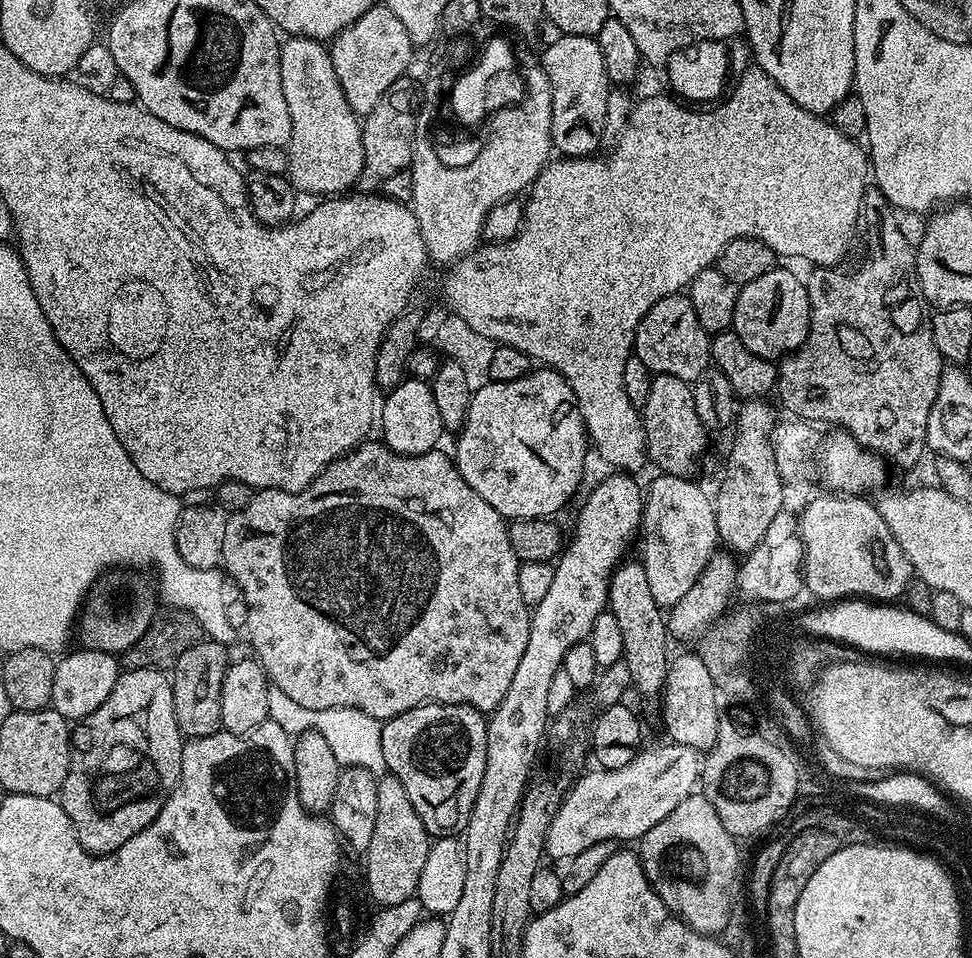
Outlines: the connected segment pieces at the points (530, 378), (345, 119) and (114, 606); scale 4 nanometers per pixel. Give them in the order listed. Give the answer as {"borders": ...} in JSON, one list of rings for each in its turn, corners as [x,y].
{"borders":[[[[547,366],[533,367],[522,378],[514,378],[514,382],[498,382],[494,380],[484,382],[481,388],[479,385],[472,393],[472,401],[468,407],[464,425],[460,428],[455,438],[457,440],[454,459],[456,468],[462,474],[462,478],[466,478],[466,482],[470,482],[470,486],[474,490],[478,490],[478,494],[482,494],[482,498],[486,498],[486,502],[490,502],[490,506],[494,506],[494,510],[498,510],[498,514],[508,522],[514,520],[542,520],[555,517],[555,512],[571,498],[576,487],[579,486],[580,479],[584,476],[584,459],[587,458],[588,452],[590,456],[590,441],[587,432],[584,431],[584,419],[578,410],[578,402],[574,398],[574,390],[570,390],[570,386],[566,382],[566,378],[562,378],[562,374],[558,374],[555,368]]],[[[288,36],[280,45],[280,69],[282,70],[282,94],[286,94],[286,110],[290,110],[290,138],[286,145],[288,171],[297,193],[309,192],[316,198],[335,198],[353,189],[362,174],[364,162],[364,130],[361,117],[346,102],[338,76],[334,74],[331,51],[321,41],[308,36]]],[[[115,569],[104,573],[85,597],[77,617],[79,645],[99,652],[121,654],[146,632],[158,609],[158,596],[152,581],[138,570]]]]}

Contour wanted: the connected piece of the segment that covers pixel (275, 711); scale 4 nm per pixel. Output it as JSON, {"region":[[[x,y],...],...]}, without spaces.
{"region":[[[269,687],[266,694],[266,706],[268,707],[268,719],[278,722],[282,730],[286,730],[289,736],[295,738],[304,732],[314,731],[326,738],[330,745],[330,751],[334,758],[345,768],[361,768],[376,775],[377,778],[388,772],[386,757],[382,755],[382,730],[381,721],[370,718],[370,714],[362,714],[357,708],[331,708],[330,710],[310,710],[306,706],[298,706],[288,695],[282,694],[282,690]]]}

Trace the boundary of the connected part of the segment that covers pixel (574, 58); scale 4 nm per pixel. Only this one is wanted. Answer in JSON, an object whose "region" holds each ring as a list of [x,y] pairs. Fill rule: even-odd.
{"region":[[[590,36],[555,37],[557,40],[544,52],[542,63],[552,87],[553,149],[561,157],[591,156],[601,147],[606,126],[606,98],[610,81],[602,58],[602,50]]]}

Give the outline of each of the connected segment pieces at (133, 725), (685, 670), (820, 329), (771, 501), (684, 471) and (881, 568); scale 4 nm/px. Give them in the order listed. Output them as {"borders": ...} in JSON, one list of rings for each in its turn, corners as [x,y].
{"borders":[[[[159,668],[121,671],[118,682],[114,682],[114,690],[110,690],[110,698],[106,698],[106,702],[102,702],[102,706],[98,706],[98,710],[94,710],[94,714],[79,721],[71,729],[70,735],[72,737],[72,761],[70,762],[70,770],[66,774],[66,782],[60,787],[58,802],[66,810],[68,823],[74,826],[78,842],[87,852],[93,854],[113,852],[118,850],[118,846],[130,842],[130,838],[134,838],[134,834],[146,830],[146,826],[150,826],[150,822],[154,822],[154,818],[158,818],[162,806],[168,801],[169,794],[175,790],[176,784],[180,780],[182,750],[186,740],[180,735],[180,727],[174,714],[174,694],[172,693],[171,679]]],[[[695,651],[688,652],[685,656],[671,657],[666,674],[666,682],[662,693],[664,700],[664,728],[668,731],[667,739],[674,744],[690,746],[697,752],[707,753],[709,748],[714,746],[718,736],[719,716],[721,707],[715,704],[714,681],[710,678],[710,673],[706,670],[703,658]]],[[[872,186],[865,191],[862,220],[865,225],[868,223],[868,261],[861,266],[860,272],[854,273],[853,276],[835,276],[837,273],[831,268],[815,269],[816,284],[820,288],[814,288],[814,286],[808,288],[808,333],[800,348],[779,361],[775,391],[780,392],[780,400],[784,403],[785,410],[792,412],[788,414],[793,417],[805,422],[821,420],[824,424],[832,424],[828,426],[835,426],[837,429],[849,432],[863,448],[868,448],[879,456],[883,456],[885,461],[893,465],[896,463],[900,468],[912,468],[923,458],[924,454],[926,455],[927,418],[930,416],[931,407],[934,406],[934,400],[938,395],[939,378],[946,364],[938,346],[934,346],[930,312],[926,307],[926,301],[916,277],[916,254],[913,245],[911,243],[908,245],[908,240],[904,237],[904,232],[900,229],[895,215],[897,216],[897,213],[892,205],[885,201],[879,188]]],[[[767,399],[745,400],[739,405],[734,429],[736,432],[732,440],[732,446],[726,458],[722,480],[717,494],[714,494],[715,520],[717,524],[719,541],[730,548],[733,553],[740,552],[739,555],[747,555],[752,552],[754,546],[762,540],[766,530],[770,528],[770,523],[784,510],[784,481],[778,474],[777,463],[774,462],[772,448],[772,432],[778,423],[778,417],[772,413],[772,408],[768,405]]],[[[653,375],[650,394],[642,409],[642,423],[648,460],[656,463],[661,473],[691,477],[704,456],[710,436],[702,418],[698,418],[698,410],[694,410],[692,384],[682,378]]],[[[824,494],[816,496],[804,509],[799,509],[800,541],[804,544],[802,584],[817,596],[820,602],[835,602],[849,598],[867,598],[873,602],[892,602],[903,597],[914,573],[902,546],[894,542],[890,526],[882,518],[879,507],[863,495]]]]}

